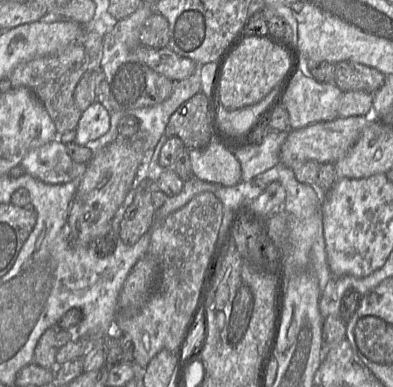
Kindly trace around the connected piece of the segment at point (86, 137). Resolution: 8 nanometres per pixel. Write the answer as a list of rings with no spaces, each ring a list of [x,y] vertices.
[[[100,102],[92,103],[82,112],[74,143],[87,145],[99,139],[110,129],[110,113]]]

